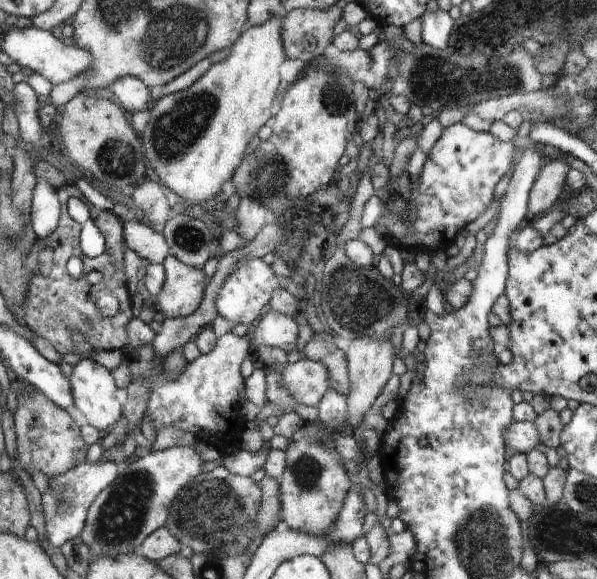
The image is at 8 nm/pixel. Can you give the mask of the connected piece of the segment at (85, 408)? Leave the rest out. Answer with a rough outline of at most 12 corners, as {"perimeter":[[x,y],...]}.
{"perimeter":[[91,358],[73,367],[75,407],[102,434],[122,417],[110,371]]}

